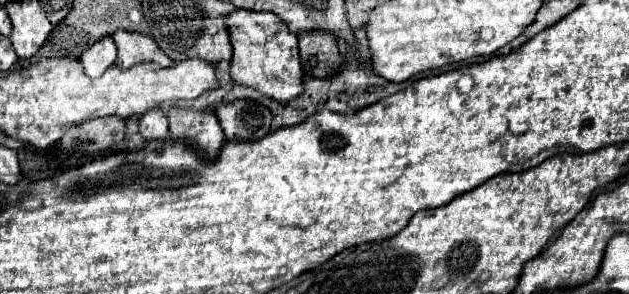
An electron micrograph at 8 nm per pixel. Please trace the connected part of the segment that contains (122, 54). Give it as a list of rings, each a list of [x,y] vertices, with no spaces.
[[[119,29],[115,35],[113,35],[115,43],[117,43],[117,65],[121,69],[127,69],[135,63],[141,63],[141,61],[153,61],[161,67],[169,67],[173,61],[159,49],[159,45],[155,45],[153,37],[149,35],[143,35],[143,33],[129,33],[129,31],[123,31]]]

